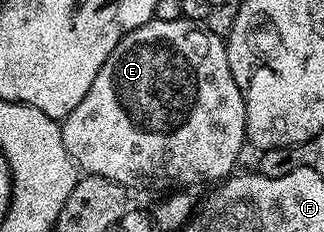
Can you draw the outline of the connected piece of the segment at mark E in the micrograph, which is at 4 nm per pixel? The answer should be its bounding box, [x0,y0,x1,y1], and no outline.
[60,16,246,191]

